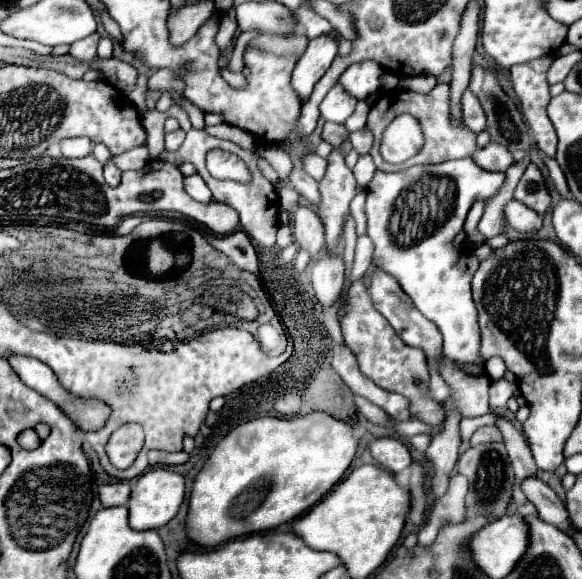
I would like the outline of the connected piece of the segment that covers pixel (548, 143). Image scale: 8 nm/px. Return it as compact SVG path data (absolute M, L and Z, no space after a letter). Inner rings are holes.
M544 56L540 60L532 60L528 64L518 64L518 66L512 66L510 68L510 78L512 78L512 86L514 86L514 92L516 96L520 98L520 106L522 106L522 114L526 116L528 124L530 124L530 130L532 130L532 136L534 136L534 142L538 144L538 148L548 154L548 156L554 156L556 154L556 146L558 146L558 138L556 138L556 132L554 132L554 126L546 114L546 106L550 102L550 86L546 82L546 72L552 64L552 56Z

